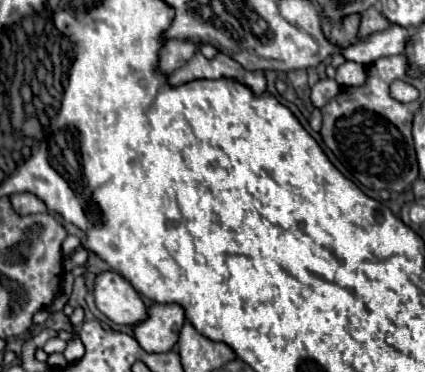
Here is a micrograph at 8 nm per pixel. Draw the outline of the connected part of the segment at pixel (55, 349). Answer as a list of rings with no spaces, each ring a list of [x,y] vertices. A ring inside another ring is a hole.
[[[53,337],[53,339],[49,339],[49,341],[43,345],[43,351],[45,351],[47,355],[51,355],[51,353],[63,353],[65,347],[67,347],[67,343],[65,343],[63,339]]]

